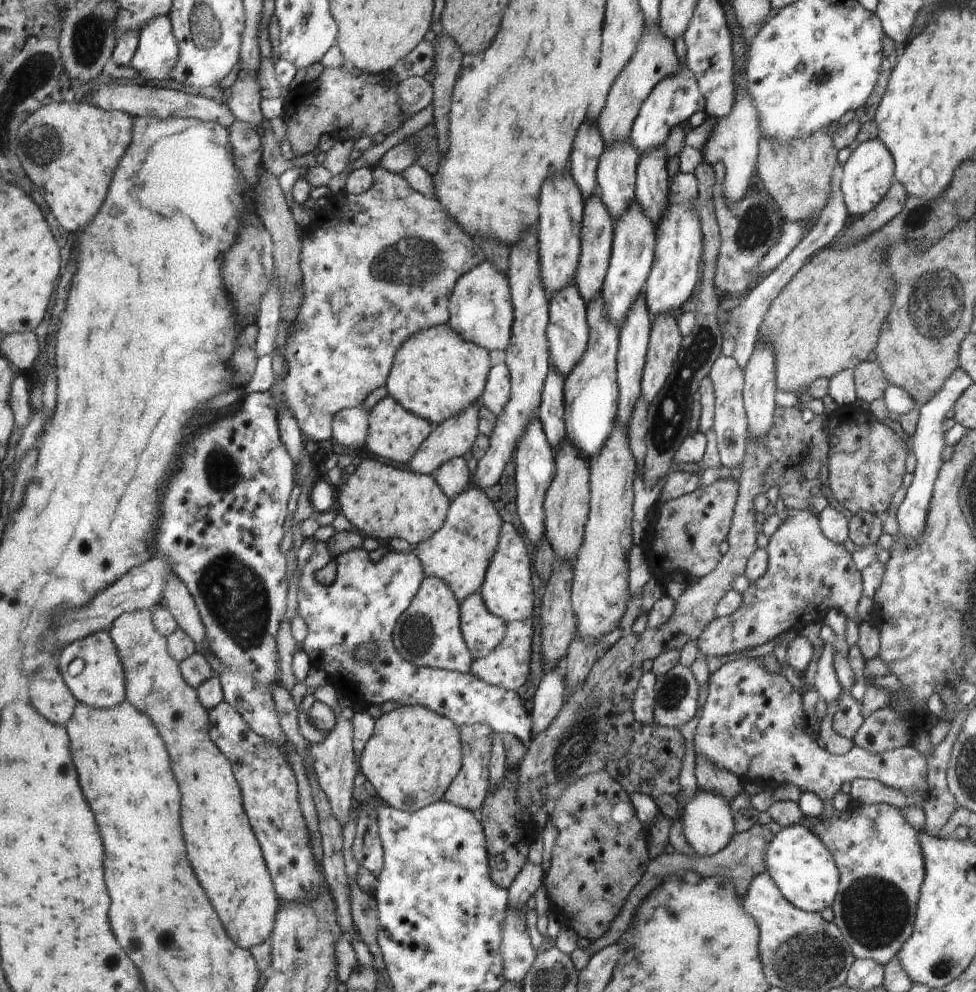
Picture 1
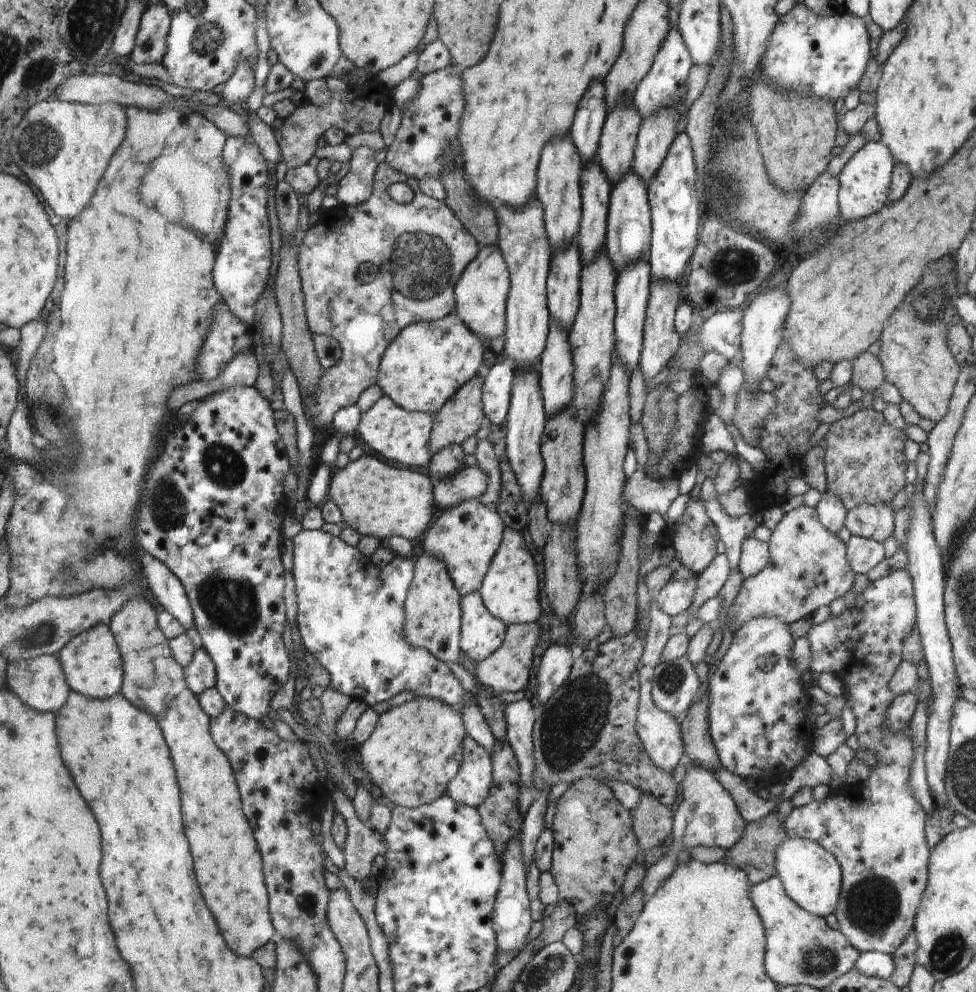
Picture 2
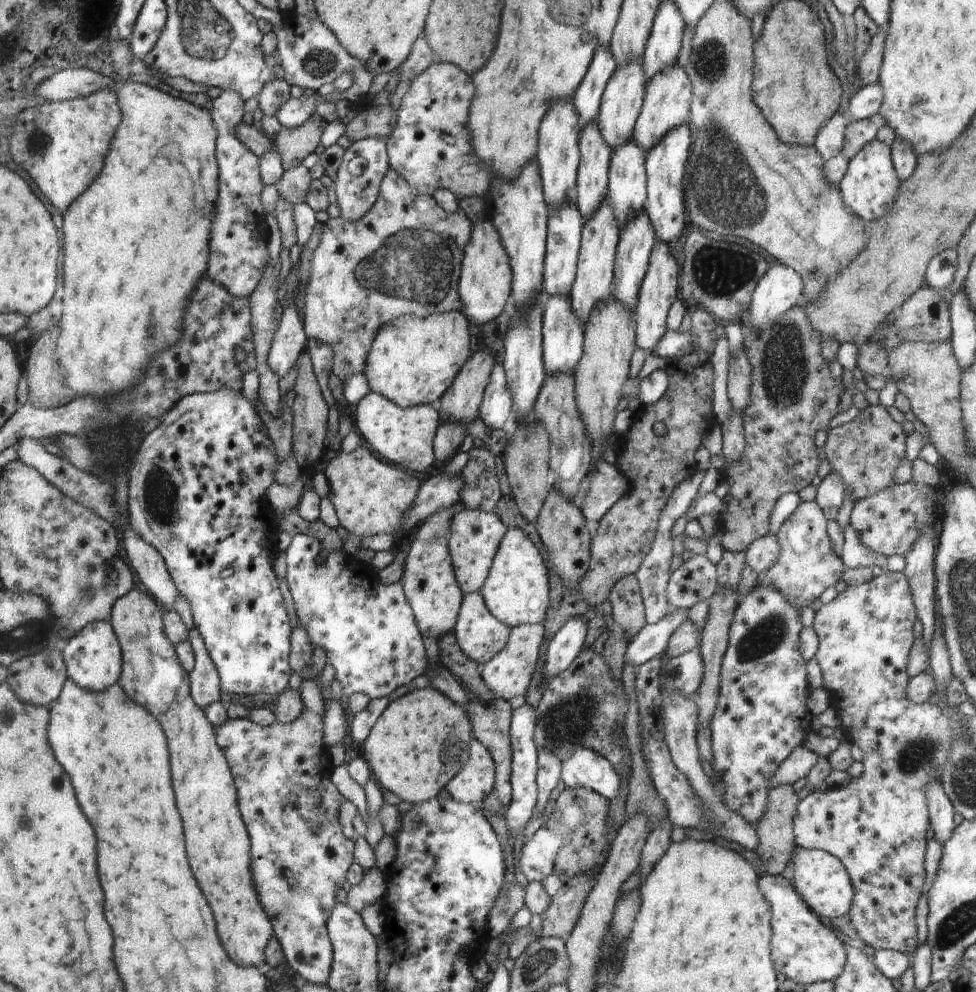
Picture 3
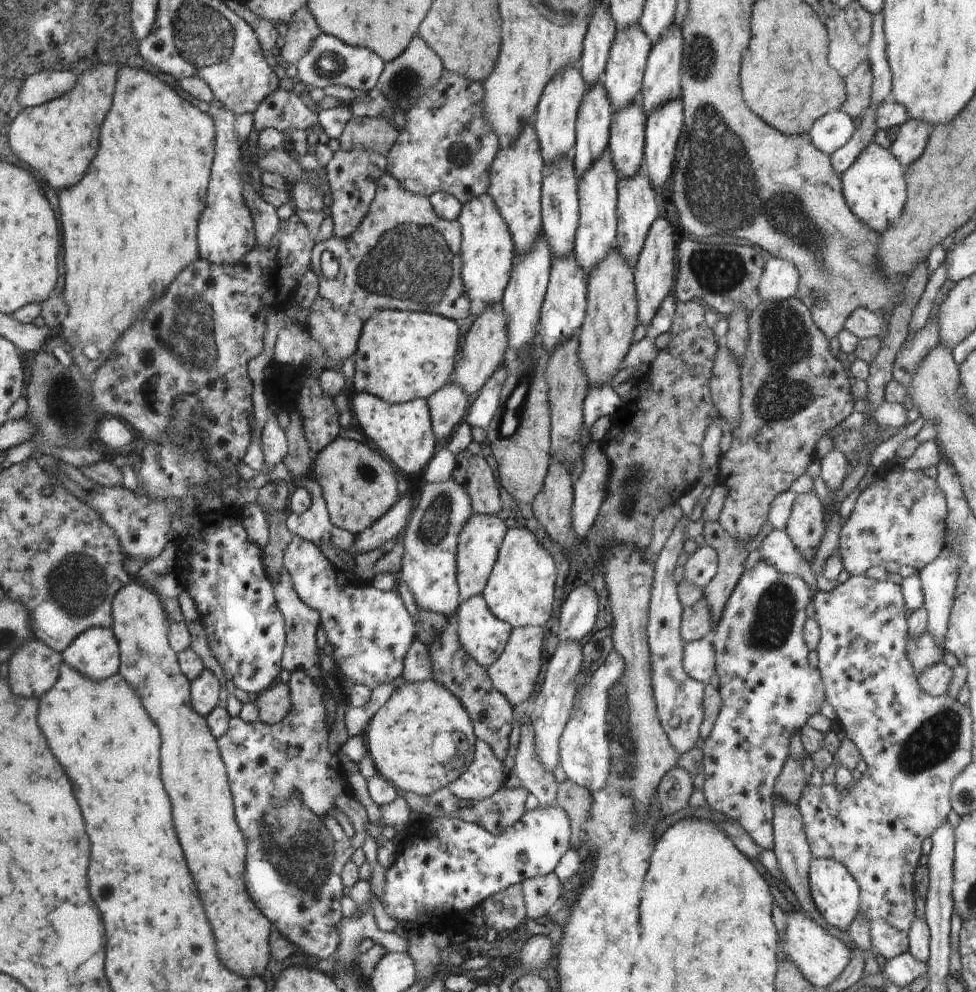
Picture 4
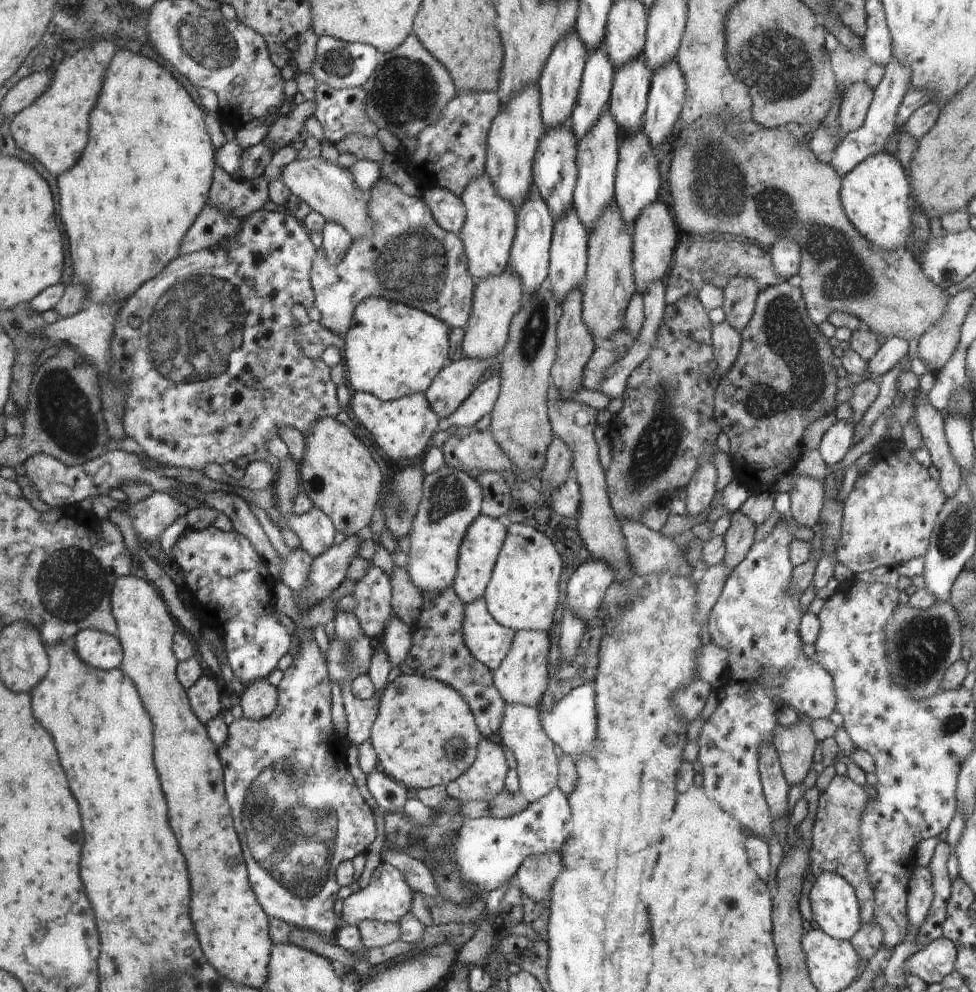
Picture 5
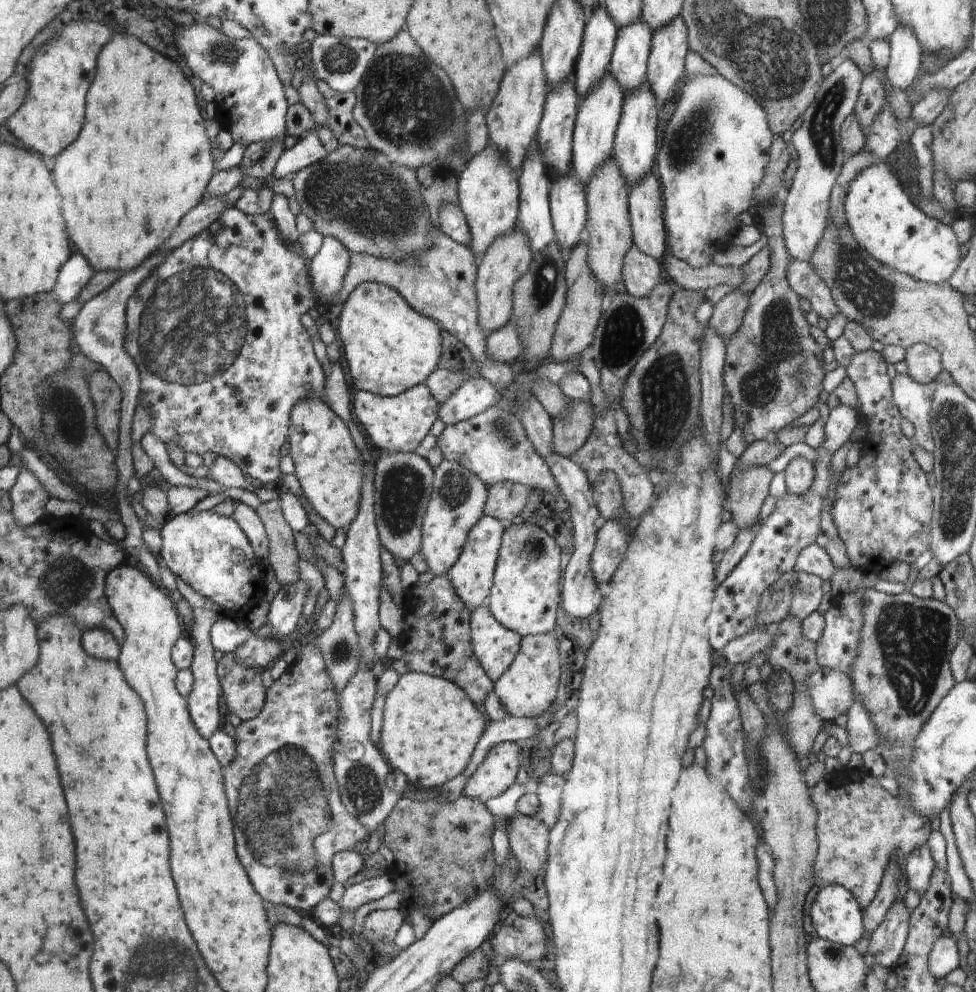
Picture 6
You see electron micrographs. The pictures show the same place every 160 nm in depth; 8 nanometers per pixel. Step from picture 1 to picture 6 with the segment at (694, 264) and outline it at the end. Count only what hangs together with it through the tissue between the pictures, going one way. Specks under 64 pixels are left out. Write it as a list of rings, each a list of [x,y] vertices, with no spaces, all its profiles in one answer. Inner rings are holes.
[[[678,14],[666,28],[654,32],[647,62],[647,82],[660,100],[668,100],[684,74],[684,56],[690,39],[683,18]]]

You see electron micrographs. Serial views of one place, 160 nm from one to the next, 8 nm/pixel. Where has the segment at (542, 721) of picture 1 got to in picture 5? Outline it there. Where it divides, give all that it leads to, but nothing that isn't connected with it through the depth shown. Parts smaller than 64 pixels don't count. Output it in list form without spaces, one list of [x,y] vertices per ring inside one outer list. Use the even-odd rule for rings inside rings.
[[[606,559],[584,561],[566,583],[566,607],[588,622],[595,616],[606,590],[614,582],[615,570]]]

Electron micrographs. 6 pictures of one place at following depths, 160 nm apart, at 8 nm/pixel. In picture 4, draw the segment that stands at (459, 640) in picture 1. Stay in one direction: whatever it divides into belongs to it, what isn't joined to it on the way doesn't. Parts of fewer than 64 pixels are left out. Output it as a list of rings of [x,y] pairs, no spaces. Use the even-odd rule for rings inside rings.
[[[452,477],[442,482],[425,483],[421,489],[419,505],[415,510],[412,510],[407,533],[404,533],[404,539],[402,539],[405,549],[399,573],[420,609],[443,614],[447,617],[456,613],[459,608],[462,600],[459,598],[459,586],[457,585],[456,549],[459,534],[472,514],[470,497],[467,488]]]

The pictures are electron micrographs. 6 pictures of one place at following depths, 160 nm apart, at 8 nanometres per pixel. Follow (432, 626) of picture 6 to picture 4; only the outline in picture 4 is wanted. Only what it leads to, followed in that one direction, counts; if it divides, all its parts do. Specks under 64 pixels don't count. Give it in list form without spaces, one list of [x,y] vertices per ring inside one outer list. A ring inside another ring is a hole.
[[[458,610],[447,616],[446,624],[437,635],[430,647],[429,657],[431,661],[431,679],[444,685],[452,694],[459,698],[466,709],[470,712],[472,722],[475,723],[475,733],[480,740],[487,742],[501,761],[504,761],[507,755],[508,737],[514,724],[512,715],[512,702],[496,688],[490,680],[487,669],[464,650],[462,643],[459,641],[458,633]]]

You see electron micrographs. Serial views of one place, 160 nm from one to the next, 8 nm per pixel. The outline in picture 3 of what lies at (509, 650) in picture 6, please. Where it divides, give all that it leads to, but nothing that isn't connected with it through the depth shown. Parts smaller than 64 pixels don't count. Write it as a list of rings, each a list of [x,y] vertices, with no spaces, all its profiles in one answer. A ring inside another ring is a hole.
[[[480,591],[463,597],[454,633],[458,646],[470,660],[480,667],[492,660],[506,646],[508,632],[507,623],[494,618]]]

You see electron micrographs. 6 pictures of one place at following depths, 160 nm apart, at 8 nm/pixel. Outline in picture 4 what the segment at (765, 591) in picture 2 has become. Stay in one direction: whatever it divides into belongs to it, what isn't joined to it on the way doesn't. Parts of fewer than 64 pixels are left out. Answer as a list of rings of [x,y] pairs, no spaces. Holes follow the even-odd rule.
[[[814,489],[796,494],[785,528],[794,546],[808,563],[812,563],[824,535],[822,503]]]

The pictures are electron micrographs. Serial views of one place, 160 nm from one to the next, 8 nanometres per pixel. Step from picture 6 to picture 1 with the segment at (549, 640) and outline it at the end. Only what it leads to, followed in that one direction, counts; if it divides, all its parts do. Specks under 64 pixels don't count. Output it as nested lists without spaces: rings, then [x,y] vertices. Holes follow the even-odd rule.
[[[533,619],[512,621],[506,624],[506,638],[486,657],[474,660],[470,672],[476,678],[495,687],[504,687],[509,691],[517,691],[529,677],[531,663],[531,646],[533,645]]]

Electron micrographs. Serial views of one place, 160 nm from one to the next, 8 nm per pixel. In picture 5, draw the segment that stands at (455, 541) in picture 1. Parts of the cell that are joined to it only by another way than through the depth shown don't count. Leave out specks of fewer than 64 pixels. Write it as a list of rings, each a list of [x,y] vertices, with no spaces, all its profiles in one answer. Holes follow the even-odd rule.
[[[477,516],[470,524],[459,550],[460,578],[455,578],[450,587],[464,598],[464,606],[480,597],[486,596],[487,584],[491,577],[494,562],[497,561],[500,549],[507,538],[507,527],[494,517]]]

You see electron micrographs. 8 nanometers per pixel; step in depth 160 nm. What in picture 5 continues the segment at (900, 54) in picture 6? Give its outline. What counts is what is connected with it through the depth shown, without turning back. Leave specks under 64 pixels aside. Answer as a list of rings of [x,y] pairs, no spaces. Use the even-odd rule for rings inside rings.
[[[894,55],[885,66],[885,73],[880,84],[873,90],[873,99],[868,107],[862,126],[855,131],[843,134],[840,144],[833,152],[831,166],[840,177],[851,171],[857,164],[875,154],[884,153],[890,144],[890,138],[897,128],[897,110],[911,87],[911,68],[908,63],[899,61]]]

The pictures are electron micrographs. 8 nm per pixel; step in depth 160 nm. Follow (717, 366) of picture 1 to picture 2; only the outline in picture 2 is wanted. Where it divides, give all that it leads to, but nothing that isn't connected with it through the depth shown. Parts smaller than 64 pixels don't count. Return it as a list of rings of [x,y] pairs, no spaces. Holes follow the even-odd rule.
[[[728,364],[722,368],[721,373],[716,380],[716,386],[721,394],[721,401],[712,412],[722,418],[724,424],[734,424],[734,414],[736,414],[736,404],[738,404],[738,392],[744,383],[743,371],[734,364]]]

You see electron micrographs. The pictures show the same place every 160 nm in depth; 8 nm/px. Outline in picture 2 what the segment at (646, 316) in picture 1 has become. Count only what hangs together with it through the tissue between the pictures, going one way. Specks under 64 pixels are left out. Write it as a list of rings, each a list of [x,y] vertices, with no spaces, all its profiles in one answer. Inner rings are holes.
[[[648,259],[636,262],[622,274],[618,272],[616,276],[616,356],[624,362],[624,366],[630,372],[634,372],[639,368],[639,360],[642,350],[642,340],[644,334],[644,322],[646,322],[646,308],[648,306],[648,298],[650,296],[650,288],[652,284],[651,266]]]

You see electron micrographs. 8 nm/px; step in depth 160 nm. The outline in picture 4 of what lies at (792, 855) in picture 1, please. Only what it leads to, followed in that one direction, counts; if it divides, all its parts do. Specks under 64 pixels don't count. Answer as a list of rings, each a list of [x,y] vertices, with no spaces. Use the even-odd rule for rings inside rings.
[[[818,857],[809,864],[809,889],[816,908],[827,923],[847,932],[851,922],[859,913],[859,886],[850,871],[836,859]]]

